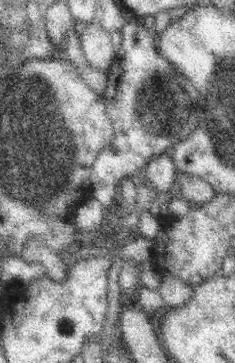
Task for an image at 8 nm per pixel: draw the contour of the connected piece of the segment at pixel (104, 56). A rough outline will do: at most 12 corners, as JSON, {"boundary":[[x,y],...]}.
{"boundary":[[95,19],[79,38],[89,65],[107,73],[116,56],[110,33]]}

